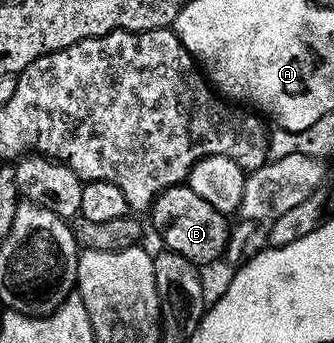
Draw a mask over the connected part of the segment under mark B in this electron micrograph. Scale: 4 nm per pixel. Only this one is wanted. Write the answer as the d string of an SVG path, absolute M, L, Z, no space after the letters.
M189 185L173 186L171 190L165 190L154 201L152 215L154 214L154 226L162 233L162 242L171 254L184 256L184 260L193 262L199 268L210 266L222 258L222 253L230 250L232 231L228 223L227 215L221 214L208 200L200 200L196 192L192 192Z

